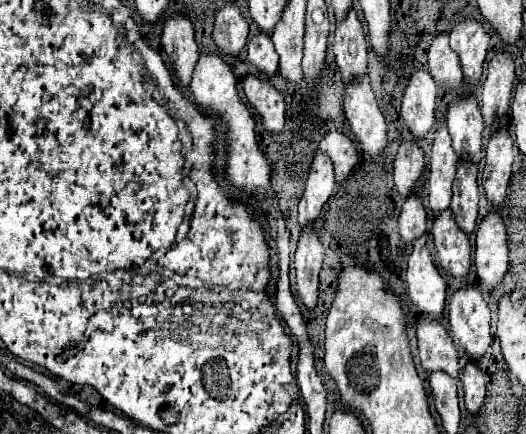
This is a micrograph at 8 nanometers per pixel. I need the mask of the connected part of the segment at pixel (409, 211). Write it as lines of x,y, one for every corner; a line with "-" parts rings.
413,193
405,199
401,215
399,215
399,235
403,243
411,245
415,239
419,239
427,231
427,213
421,203

